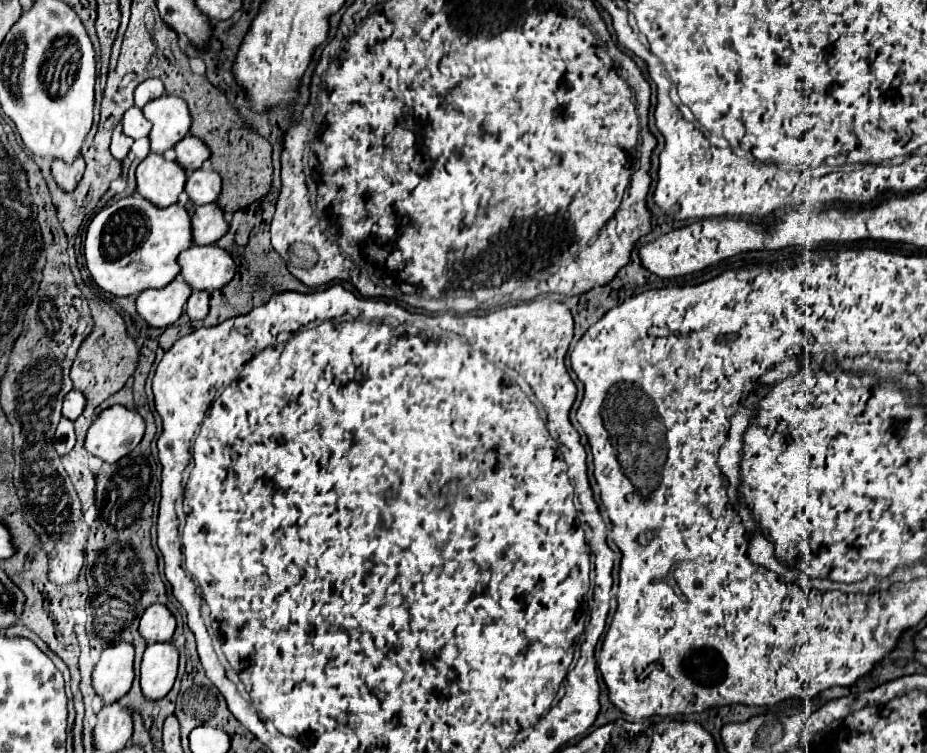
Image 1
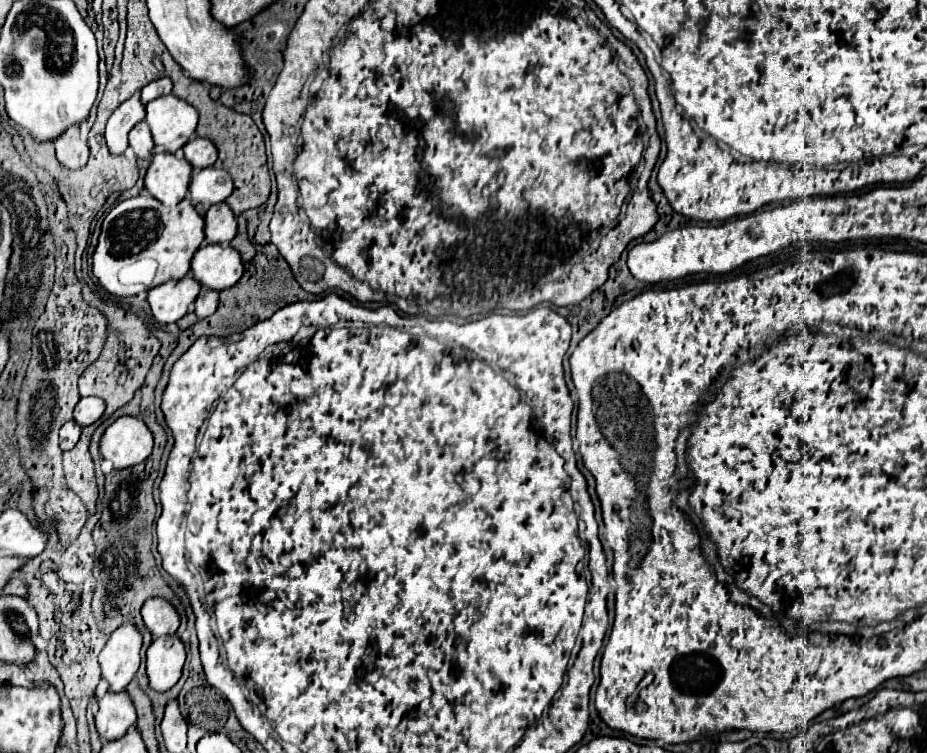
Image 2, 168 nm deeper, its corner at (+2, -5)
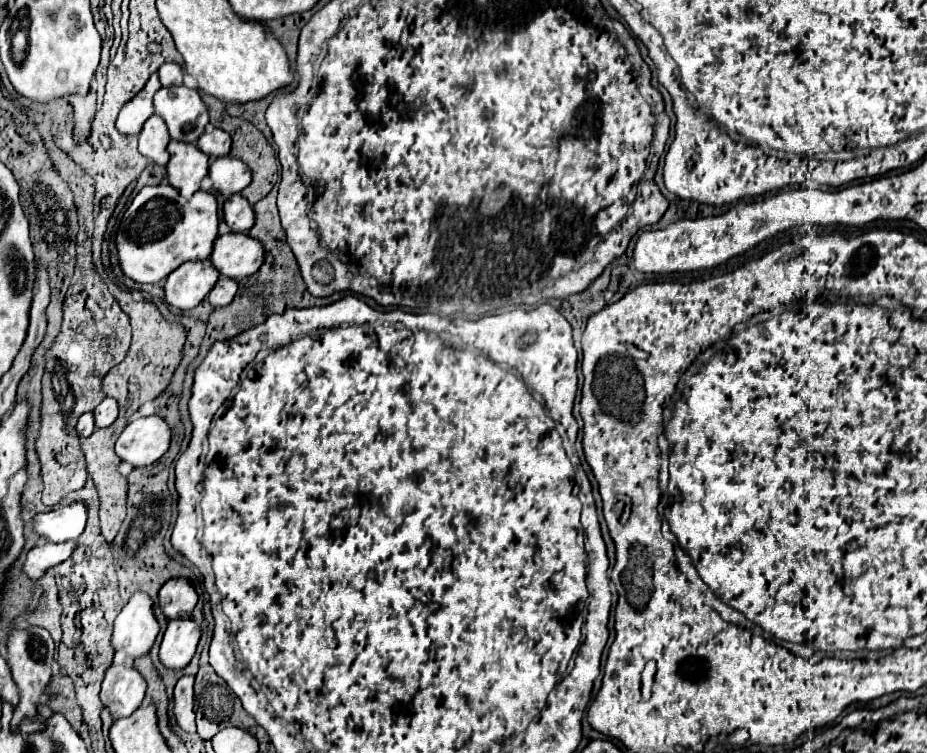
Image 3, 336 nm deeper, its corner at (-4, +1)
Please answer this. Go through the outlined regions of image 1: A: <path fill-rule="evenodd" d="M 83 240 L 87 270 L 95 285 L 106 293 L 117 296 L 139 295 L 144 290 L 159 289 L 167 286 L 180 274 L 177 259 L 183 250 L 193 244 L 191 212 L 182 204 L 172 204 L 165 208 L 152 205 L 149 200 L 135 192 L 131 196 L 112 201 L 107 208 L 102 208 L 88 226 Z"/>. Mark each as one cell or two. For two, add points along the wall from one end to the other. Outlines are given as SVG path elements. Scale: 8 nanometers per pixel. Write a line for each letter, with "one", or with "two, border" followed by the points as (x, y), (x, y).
A: one

